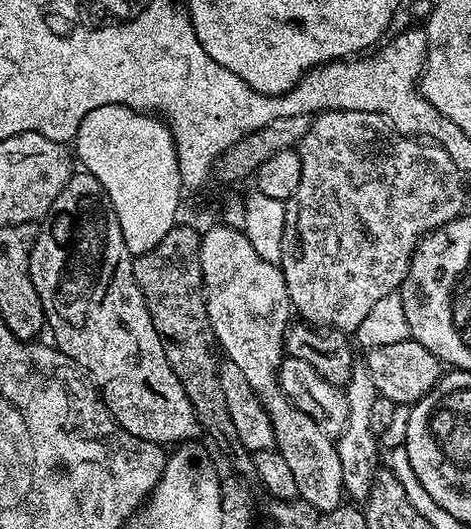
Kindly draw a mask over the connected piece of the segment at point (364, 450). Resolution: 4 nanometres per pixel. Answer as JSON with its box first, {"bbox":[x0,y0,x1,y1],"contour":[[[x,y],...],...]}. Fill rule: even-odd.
{"bbox":[336,360,380,500],"contour":[[[364,360],[355,361],[352,376],[346,381],[344,393],[348,400],[348,420],[346,426],[336,436],[338,455],[340,456],[340,472],[342,473],[342,488],[358,500],[365,500],[374,483],[374,475],[380,469],[378,450],[380,438],[370,425],[374,422],[374,405],[380,402],[380,395],[376,384],[372,384],[372,372],[368,372]]]}

